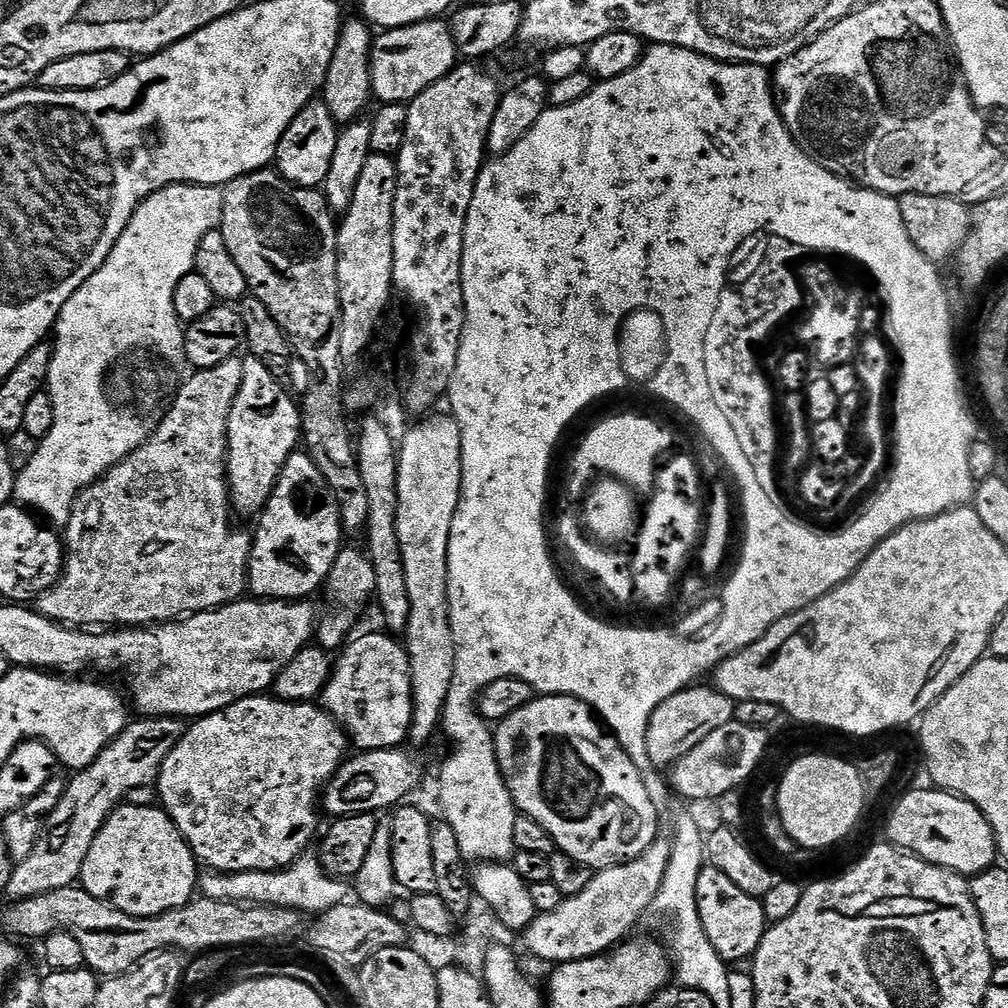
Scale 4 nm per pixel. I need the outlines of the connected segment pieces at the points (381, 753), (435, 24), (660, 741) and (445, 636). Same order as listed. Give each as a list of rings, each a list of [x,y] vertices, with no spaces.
[[[399,747],[369,752],[357,751],[356,756],[349,755],[322,789],[323,811],[325,808],[332,818],[353,816],[363,812],[380,814],[383,813],[380,812],[383,808],[390,810],[407,801],[404,799],[419,786],[424,772],[420,769],[419,762],[404,751],[403,747]]]
[[[443,19],[381,31],[372,42],[372,94],[380,104],[408,104],[458,63],[452,29]]]
[[[693,686],[683,688],[678,694],[666,698],[658,710],[650,718],[650,726],[646,730],[646,754],[650,754],[650,762],[661,770],[671,769],[702,738],[707,738],[709,734],[714,734],[718,726],[726,726],[733,723],[736,715],[737,701],[732,700],[726,694],[722,694],[715,686],[700,688],[704,686]]]
[[[450,414],[427,417],[401,438],[397,453],[396,493],[399,496],[398,542],[402,546],[402,566],[406,570],[406,591],[410,594],[410,618],[402,633],[402,643],[408,651],[412,675],[412,721],[408,740],[416,744],[428,744],[435,732],[439,733],[444,719],[446,694],[450,694],[450,682],[454,682],[454,630],[450,622],[448,601],[448,547],[450,526],[457,512],[461,494],[461,427]]]

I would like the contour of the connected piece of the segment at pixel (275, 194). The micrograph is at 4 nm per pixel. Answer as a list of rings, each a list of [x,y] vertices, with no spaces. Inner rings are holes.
[[[275,170],[248,172],[223,185],[222,191],[224,205],[220,211],[218,230],[222,238],[226,238],[226,246],[234,262],[238,262],[242,274],[246,274],[249,293],[260,300],[265,312],[271,316],[272,324],[300,348],[312,351],[312,356],[332,356],[328,348],[320,348],[320,340],[337,332],[340,319],[336,253],[338,220],[329,208],[323,191],[300,188]]]

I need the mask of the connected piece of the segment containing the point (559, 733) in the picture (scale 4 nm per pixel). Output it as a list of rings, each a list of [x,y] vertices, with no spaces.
[[[551,694],[537,695],[529,704],[522,706],[522,710],[514,710],[514,714],[510,714],[505,720],[501,720],[495,725],[494,747],[496,761],[500,767],[504,784],[508,788],[508,793],[512,796],[513,804],[523,815],[534,818],[534,822],[538,822],[542,826],[546,826],[546,830],[550,830],[559,851],[582,862],[587,868],[599,870],[615,864],[625,864],[627,860],[641,856],[658,838],[658,832],[656,832],[658,813],[654,802],[650,802],[650,794],[646,794],[646,782],[642,782],[642,774],[638,774],[638,766],[634,766],[634,762],[630,762],[630,754],[626,754],[626,750],[601,723],[596,713],[578,698]]]

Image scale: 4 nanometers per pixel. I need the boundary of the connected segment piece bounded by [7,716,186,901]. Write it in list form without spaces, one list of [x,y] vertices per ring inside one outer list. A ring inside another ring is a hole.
[[[175,716],[136,719],[104,747],[90,766],[79,769],[73,775],[76,777],[67,781],[62,802],[58,802],[49,814],[34,850],[30,850],[30,858],[19,861],[12,869],[7,895],[12,896],[13,901],[73,887],[79,881],[86,854],[90,854],[90,846],[94,846],[94,838],[113,811],[121,807],[126,798],[123,796],[135,788],[155,785],[159,781],[162,762],[184,737],[185,721]]]

